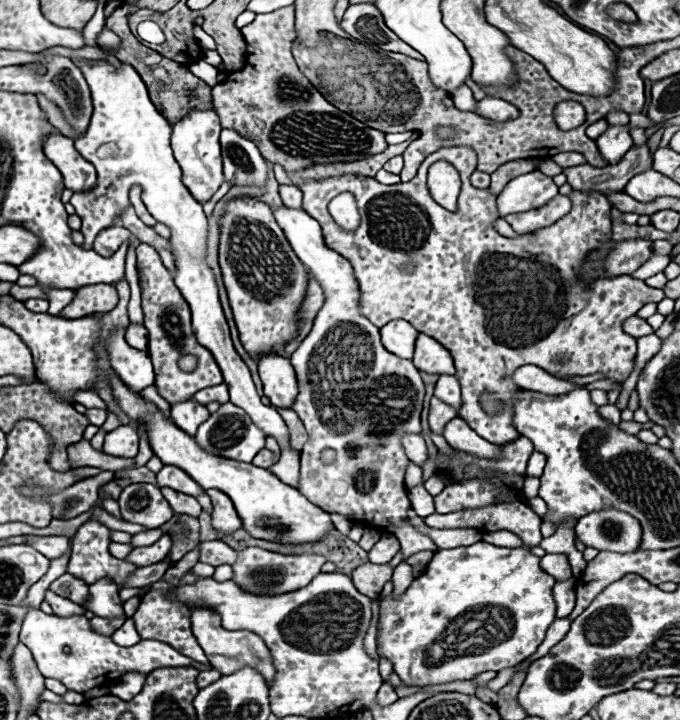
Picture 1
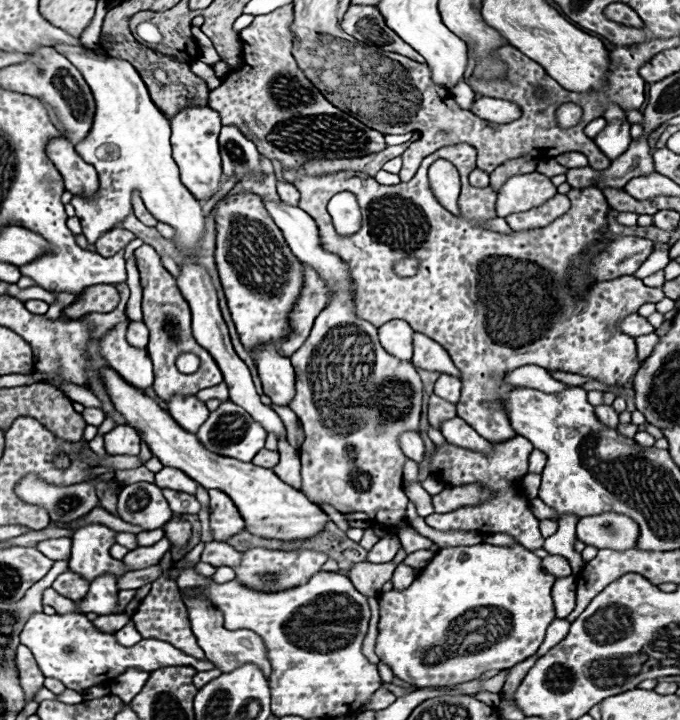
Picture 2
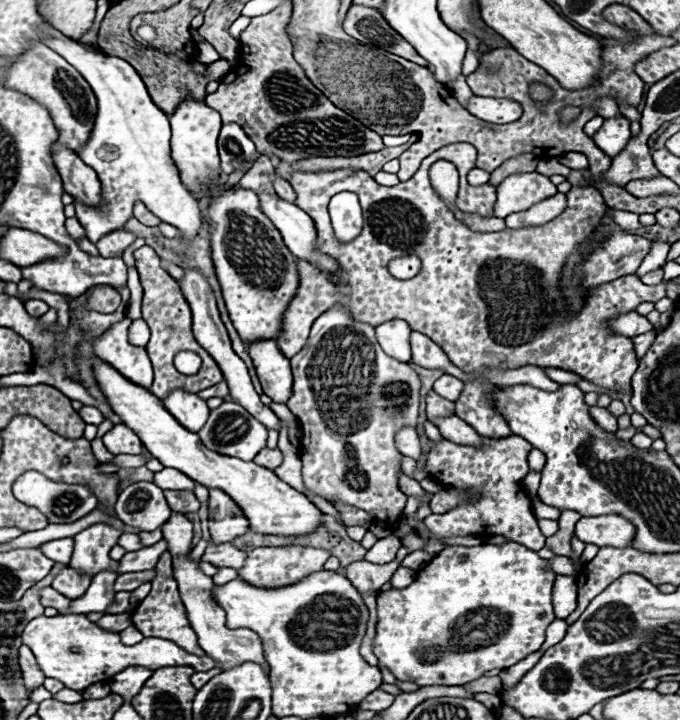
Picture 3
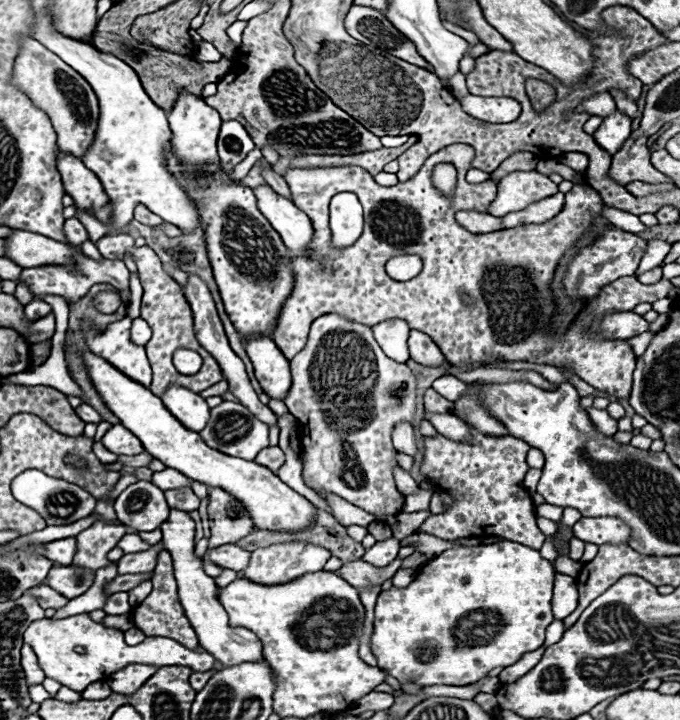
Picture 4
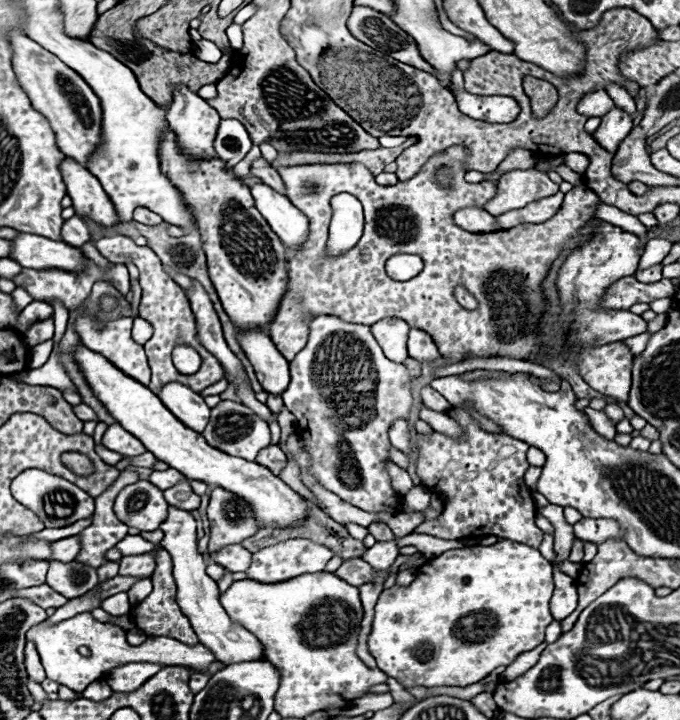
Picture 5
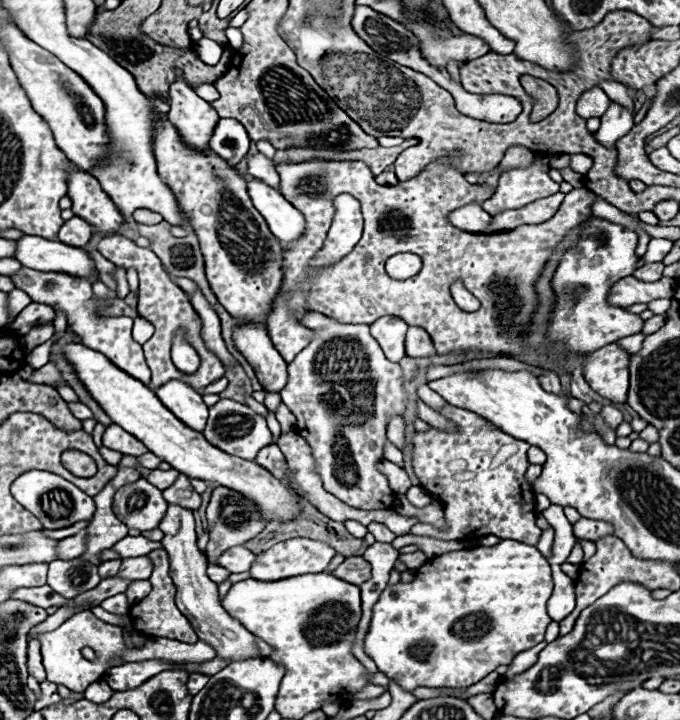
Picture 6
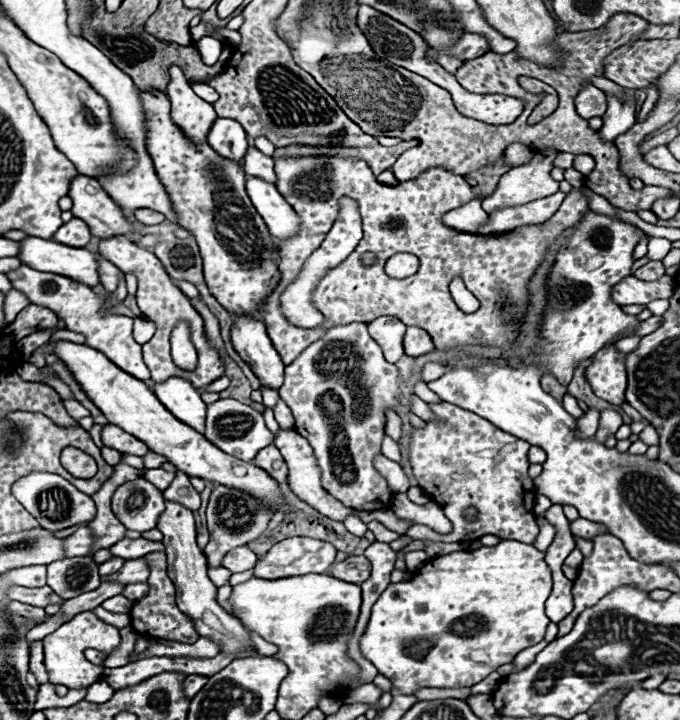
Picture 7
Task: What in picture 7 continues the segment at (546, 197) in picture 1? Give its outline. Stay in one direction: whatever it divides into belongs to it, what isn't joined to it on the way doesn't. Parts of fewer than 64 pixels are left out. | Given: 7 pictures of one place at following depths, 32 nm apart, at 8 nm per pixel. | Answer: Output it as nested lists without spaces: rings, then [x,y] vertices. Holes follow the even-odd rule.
[[[538,150],[526,166],[516,166],[502,174],[498,188],[482,202],[482,208],[492,214],[504,206],[522,206],[536,198],[546,198],[558,192],[558,182],[552,180],[552,160],[556,150]]]

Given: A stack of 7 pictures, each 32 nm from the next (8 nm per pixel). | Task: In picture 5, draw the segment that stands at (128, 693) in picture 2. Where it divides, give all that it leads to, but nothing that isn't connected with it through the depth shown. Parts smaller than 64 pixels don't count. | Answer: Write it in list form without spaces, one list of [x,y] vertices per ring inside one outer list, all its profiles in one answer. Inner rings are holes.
[[[132,662],[112,670],[112,674],[106,676],[106,682],[114,692],[132,692],[140,688],[148,678],[152,678],[160,668],[164,666],[150,662]]]

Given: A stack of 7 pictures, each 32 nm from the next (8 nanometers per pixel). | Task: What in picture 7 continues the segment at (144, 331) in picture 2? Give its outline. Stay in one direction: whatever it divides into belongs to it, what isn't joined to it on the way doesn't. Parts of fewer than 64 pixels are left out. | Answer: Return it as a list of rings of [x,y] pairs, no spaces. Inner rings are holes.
[[[134,318],[134,340],[138,344],[146,344],[156,332],[154,322],[146,320],[146,318]]]

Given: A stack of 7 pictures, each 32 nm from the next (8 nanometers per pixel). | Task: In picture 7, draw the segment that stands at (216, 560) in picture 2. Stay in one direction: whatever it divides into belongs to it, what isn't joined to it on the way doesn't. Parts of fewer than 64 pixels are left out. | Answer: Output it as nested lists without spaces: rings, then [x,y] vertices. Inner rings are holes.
[[[238,546],[236,550],[230,550],[224,560],[222,560],[222,566],[228,568],[230,572],[244,572],[244,570],[250,570],[254,564],[256,564],[256,554],[252,550],[248,550],[246,546]]]

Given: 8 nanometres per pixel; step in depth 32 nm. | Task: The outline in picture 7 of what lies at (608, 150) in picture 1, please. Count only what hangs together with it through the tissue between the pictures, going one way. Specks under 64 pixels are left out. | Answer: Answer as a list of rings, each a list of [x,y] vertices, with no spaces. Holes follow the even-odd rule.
[[[608,96],[608,110],[602,116],[604,124],[598,130],[600,138],[604,142],[614,142],[620,134],[624,134],[624,130],[632,128],[634,110],[636,110],[636,102],[632,96],[628,96],[628,102],[620,102],[618,98]]]

